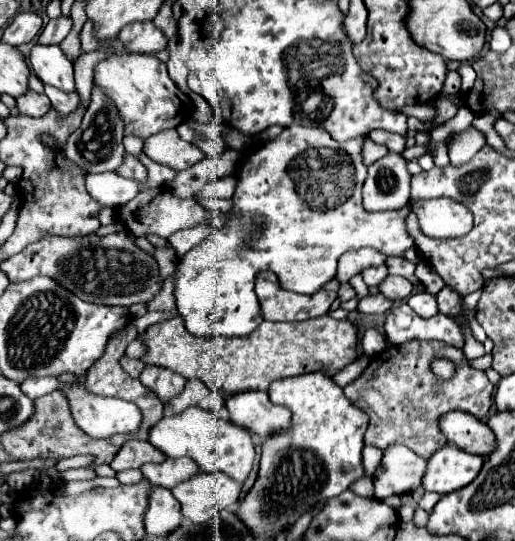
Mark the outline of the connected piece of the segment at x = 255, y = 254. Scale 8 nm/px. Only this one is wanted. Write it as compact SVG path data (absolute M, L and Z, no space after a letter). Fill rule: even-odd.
M291 125L285 127L277 139L269 141L267 145L243 159L239 183L233 193L233 211L237 211L241 217L233 221L227 231L215 231L199 245L189 249L185 257L179 259L175 271L177 279L173 293L177 299L177 309L185 319L185 327L191 335L243 337L253 333L263 321L261 307L253 291L259 271L273 271L279 277L281 287L287 291L311 295L323 283L335 277L337 259L345 251L373 247L385 255L405 255L405 251L413 247L413 239L411 235L407 235L403 219L409 211L419 213L423 201L411 207L407 205L399 211L381 213L367 213L361 205L361 187L363 179L367 177L367 167L363 165L361 155L365 141L367 135L337 143L331 135L327 135L327 131L319 127ZM253 229L261 229L261 237L257 243L245 247L245 235Z

